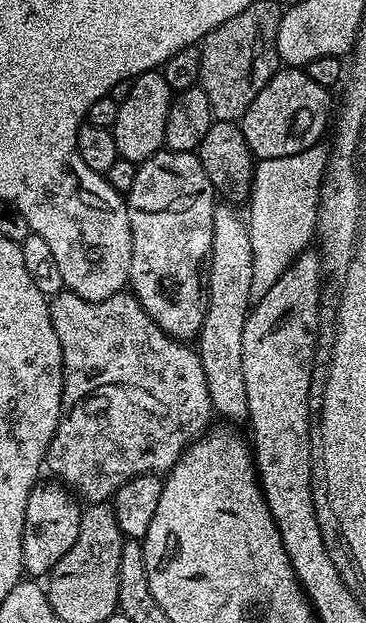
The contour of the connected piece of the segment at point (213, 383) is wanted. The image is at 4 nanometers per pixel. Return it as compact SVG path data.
M221 201L213 208L213 248L209 254L209 304L201 333L195 340L197 356L203 361L203 377L207 377L207 393L218 416L225 419L248 420L247 381L243 381L243 325L247 321L251 304L251 237L246 220L236 211L236 206Z

